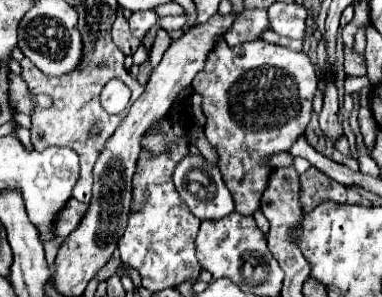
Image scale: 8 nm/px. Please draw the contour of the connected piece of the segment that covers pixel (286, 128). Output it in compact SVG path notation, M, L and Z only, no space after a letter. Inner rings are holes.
M219 40L215 50L209 54L205 68L193 78L193 90L203 96L203 112L207 116L205 136L219 154L219 168L229 192L233 194L235 210L241 214L253 214L271 172L271 168L265 168L265 158L269 154L289 150L309 124L311 100L317 90L315 68L307 54L269 44L265 40L243 42L233 48L227 46L225 40Z

